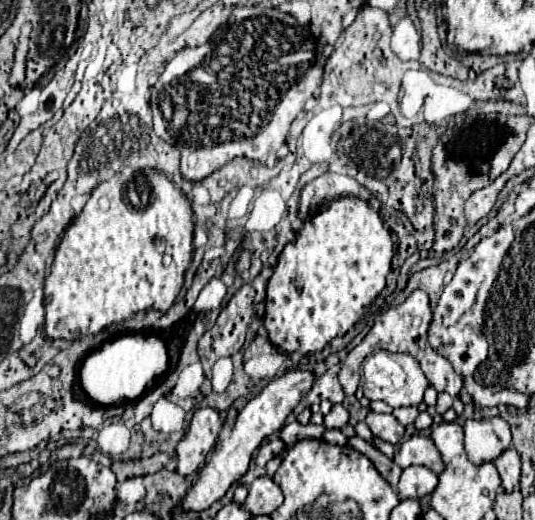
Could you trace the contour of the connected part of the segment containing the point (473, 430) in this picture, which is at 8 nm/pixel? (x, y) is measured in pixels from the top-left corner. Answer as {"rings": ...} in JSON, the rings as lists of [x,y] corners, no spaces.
{"rings":[[[501,418],[467,420],[465,422],[465,452],[475,466],[483,462],[495,462],[503,450],[511,448],[509,424]]]}

